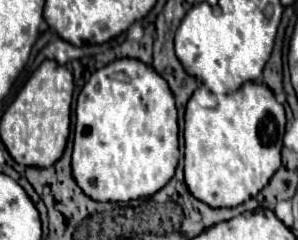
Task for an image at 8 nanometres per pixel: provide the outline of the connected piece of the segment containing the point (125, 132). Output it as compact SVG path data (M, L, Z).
M117 59L95 71L77 97L73 179L93 201L133 201L157 193L175 175L179 161L177 109L167 81L135 59Z

